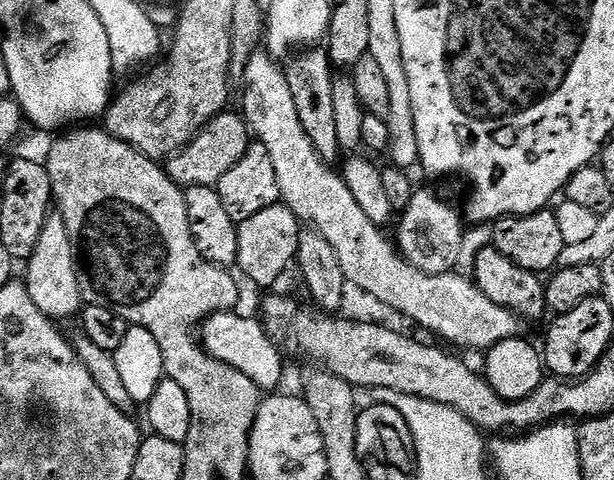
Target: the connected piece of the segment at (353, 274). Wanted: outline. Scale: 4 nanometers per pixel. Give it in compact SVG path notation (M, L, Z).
M264 49L256 50L247 60L247 68L243 79L245 95L241 98L240 109L243 117L249 123L252 137L267 148L271 156L271 165L275 168L275 180L279 183L281 202L295 212L295 216L306 227L312 228L331 244L335 256L339 258L339 268L343 268L343 276L350 287L358 286L365 294L370 294L377 302L390 306L397 314L406 314L417 326L438 334L447 342L455 346L466 346L469 350L488 352L492 346L499 344L499 340L518 337L522 333L522 319L512 314L507 308L501 308L492 300L487 300L483 292L479 292L477 283L472 277L461 272L447 274L428 274L412 266L401 255L392 241L385 239L386 231L371 221L359 208L355 196L351 196L351 188L347 188L344 178L330 163L325 162L315 152L315 144L303 132L303 123L299 121L299 112L295 108L295 100L291 97L291 87L285 79L285 72L278 59L271 57Z

